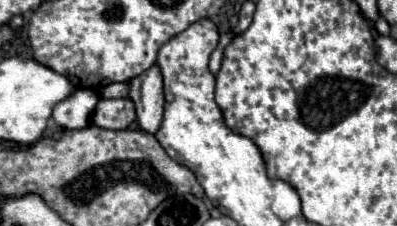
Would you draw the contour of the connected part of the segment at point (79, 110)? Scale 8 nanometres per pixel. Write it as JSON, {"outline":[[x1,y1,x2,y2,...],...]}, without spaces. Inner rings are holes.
{"outline":[[77,90,71,98,59,102,53,108,53,120,65,130,77,130,91,124,91,114,99,94,95,90]]}

